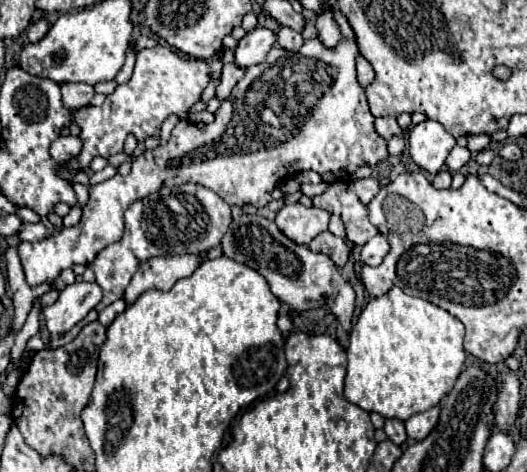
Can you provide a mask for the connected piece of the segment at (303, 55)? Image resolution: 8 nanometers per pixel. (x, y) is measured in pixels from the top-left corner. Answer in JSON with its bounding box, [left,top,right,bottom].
[19,38,387,288]

